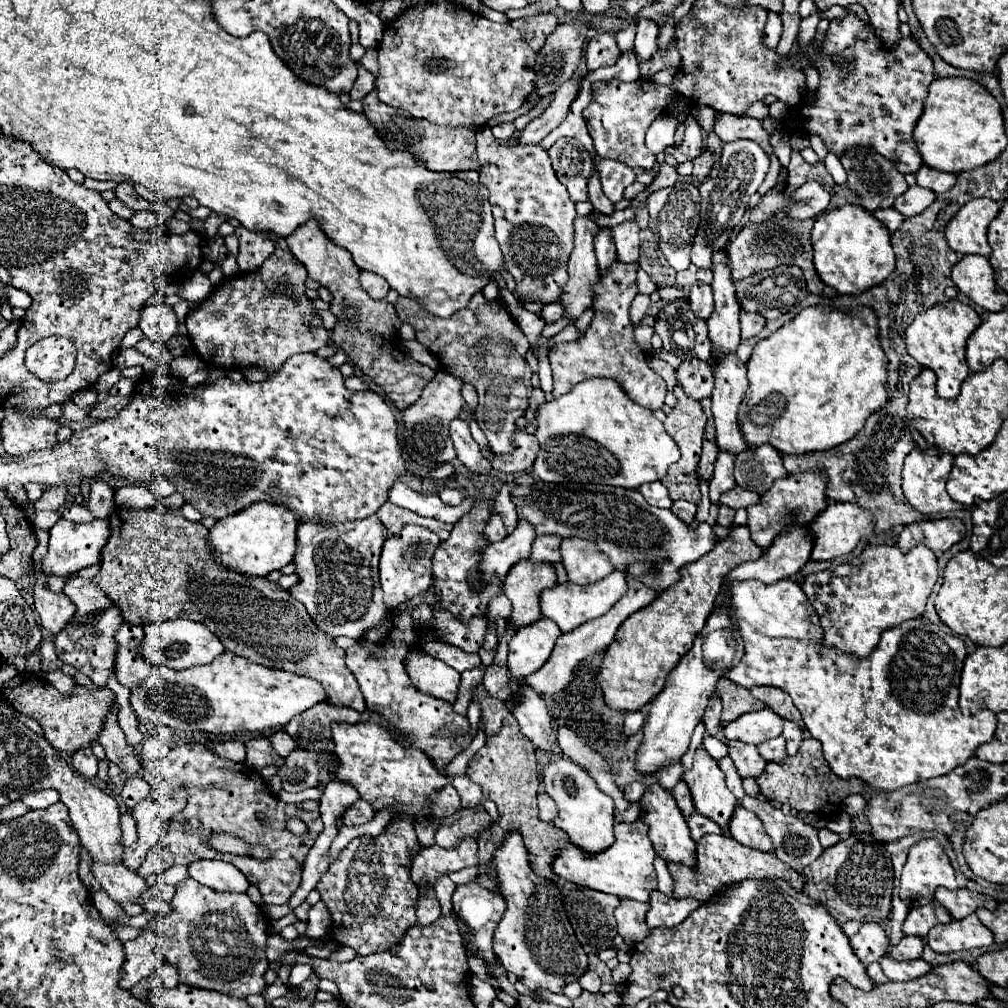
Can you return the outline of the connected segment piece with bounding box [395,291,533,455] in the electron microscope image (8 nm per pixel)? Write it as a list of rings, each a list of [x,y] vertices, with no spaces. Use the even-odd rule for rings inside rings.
[[[477,291],[465,309],[447,319],[431,315],[419,303],[407,297],[399,297],[395,309],[403,323],[415,327],[417,341],[423,343],[449,373],[459,375],[477,389],[479,407],[475,409],[475,419],[487,435],[493,453],[511,453],[513,435],[517,431],[515,421],[523,415],[533,385],[531,369],[525,361],[529,341],[519,329],[517,321],[509,315],[507,307],[499,299],[489,301],[483,297],[483,291]]]

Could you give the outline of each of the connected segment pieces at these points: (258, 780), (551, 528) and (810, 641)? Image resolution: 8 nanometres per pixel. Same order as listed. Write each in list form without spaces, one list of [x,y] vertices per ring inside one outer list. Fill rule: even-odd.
[[[189,743],[181,749],[171,749],[165,759],[145,763],[145,773],[171,773],[171,781],[175,781],[175,787],[187,787],[189,803],[181,813],[171,817],[167,835],[147,853],[141,869],[137,869],[141,877],[149,877],[153,873],[161,875],[173,865],[187,865],[200,859],[221,860],[235,865],[247,877],[249,883],[259,887],[263,903],[287,903],[287,899],[295,893],[295,889],[301,883],[301,863],[305,861],[317,835],[323,831],[317,801],[303,801],[301,805],[283,803],[277,795],[271,795],[271,789],[267,781],[259,775],[259,771],[247,767],[245,763],[235,763],[231,759],[219,757],[209,745],[203,743]],[[257,813],[263,813],[265,819],[257,819]],[[293,815],[309,823],[309,833],[301,839],[285,829],[287,819]],[[219,831],[231,833],[243,839],[247,845],[267,847],[271,857],[267,861],[257,861],[247,855],[237,857],[215,851],[213,847],[209,847],[207,839],[211,833]]]
[[[535,479],[533,487],[519,485],[511,491],[511,499],[517,505],[519,519],[527,519],[535,525],[537,533],[555,533],[565,537],[583,537],[595,541],[597,547],[609,557],[615,569],[625,569],[637,561],[657,561],[661,569],[655,577],[645,577],[643,583],[655,591],[663,591],[679,581],[679,569],[687,561],[696,561],[709,552],[717,537],[707,523],[701,523],[697,531],[685,525],[669,509],[651,507],[639,489],[607,487],[607,485],[575,485],[575,483],[543,483]]]
[[[781,579],[773,585],[767,585],[763,581],[739,581],[739,583],[731,583],[731,615],[733,615],[733,621],[739,625],[739,631],[741,631],[741,637],[745,641],[745,655],[743,659],[739,661],[737,667],[729,669],[727,671],[727,677],[741,685],[741,687],[755,687],[755,685],[773,685],[773,687],[779,687],[783,689],[785,693],[791,695],[795,707],[801,711],[803,715],[803,723],[805,723],[805,729],[811,733],[813,739],[819,739],[821,745],[823,745],[823,757],[827,759],[827,763],[831,765],[833,773],[841,779],[851,779],[851,777],[859,777],[863,779],[867,785],[875,787],[875,789],[881,789],[881,791],[895,791],[899,787],[905,787],[905,785],[911,785],[911,783],[917,783],[917,781],[923,781],[923,779],[931,779],[931,777],[941,777],[941,775],[947,775],[951,773],[957,765],[963,765],[979,745],[987,743],[993,739],[993,733],[995,733],[995,727],[997,727],[997,717],[993,711],[987,711],[987,719],[977,719],[977,717],[965,717],[959,709],[959,703],[957,703],[957,691],[959,691],[959,677],[961,677],[961,671],[963,671],[963,661],[967,657],[967,651],[965,651],[965,643],[963,639],[959,639],[957,635],[951,635],[951,633],[945,633],[941,631],[935,623],[927,621],[925,617],[917,617],[917,619],[909,619],[909,621],[903,621],[887,631],[883,631],[881,639],[879,639],[879,645],[873,649],[873,653],[869,657],[863,657],[859,659],[857,655],[845,655],[845,653],[839,653],[835,651],[835,647],[823,647],[823,627],[819,623],[819,617],[815,615],[815,609],[809,605],[809,599],[807,595],[803,593],[803,589],[791,581],[791,579]]]

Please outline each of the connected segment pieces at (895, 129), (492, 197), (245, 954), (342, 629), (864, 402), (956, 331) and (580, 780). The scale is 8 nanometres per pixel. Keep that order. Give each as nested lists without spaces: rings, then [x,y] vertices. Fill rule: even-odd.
[[[849,11],[845,17],[833,19],[829,23],[825,39],[819,45],[815,45],[815,41],[809,43],[807,53],[809,53],[813,65],[819,69],[821,81],[819,81],[819,87],[815,89],[815,95],[811,101],[803,99],[799,105],[791,107],[791,111],[787,115],[787,133],[789,135],[801,133],[807,137],[819,135],[823,139],[823,143],[827,145],[827,149],[831,153],[835,153],[839,159],[843,157],[843,153],[847,149],[863,145],[863,147],[873,147],[883,157],[891,159],[891,163],[895,163],[895,167],[903,175],[919,171],[919,167],[923,165],[923,159],[915,147],[913,127],[915,127],[917,119],[921,117],[923,99],[925,99],[927,87],[931,85],[935,75],[933,75],[933,61],[921,49],[917,39],[913,35],[901,37],[901,41],[895,43],[895,47],[883,47],[883,43],[879,43],[879,37],[875,35],[875,31],[871,31],[871,23],[861,21],[853,11]],[[835,55],[843,57],[845,67],[841,67],[833,61]]]
[[[489,127],[477,131],[477,153],[481,163],[481,183],[489,189],[489,203],[495,219],[495,237],[501,245],[503,259],[507,271],[513,275],[517,283],[517,293],[523,297],[523,301],[539,301],[543,305],[559,301],[559,295],[563,293],[563,285],[567,283],[567,259],[573,251],[573,221],[577,217],[575,203],[571,203],[567,189],[563,183],[559,183],[553,167],[551,157],[547,149],[541,145],[501,145],[495,141]]]
[[[187,877],[177,885],[171,903],[175,911],[167,917],[155,917],[147,927],[163,937],[157,951],[163,961],[179,967],[179,983],[215,989],[235,997],[263,993],[267,987],[265,971],[269,969],[269,961],[265,959],[269,921],[247,893],[211,891],[211,887],[203,887]],[[229,953],[243,959],[217,959]]]
[[[377,515],[347,523],[301,523],[297,529],[297,575],[299,583],[291,595],[307,605],[309,615],[327,635],[361,639],[371,627],[387,619],[383,591],[379,583],[379,555],[387,539],[387,529]]]
[[[857,305],[857,307],[851,307],[849,311],[837,311],[833,307],[807,307],[795,319],[791,319],[781,329],[777,329],[771,337],[757,343],[757,347],[753,349],[753,355],[751,355],[751,359],[747,363],[747,379],[749,379],[749,389],[747,389],[745,397],[743,397],[743,403],[741,403],[743,407],[739,407],[739,427],[741,427],[743,439],[745,439],[747,445],[759,447],[763,443],[769,443],[777,451],[791,453],[791,455],[807,453],[807,451],[825,451],[825,449],[837,447],[837,445],[845,443],[847,439],[851,439],[851,435],[861,431],[863,423],[867,421],[867,415],[873,415],[875,411],[879,411],[879,407],[883,407],[887,403],[887,399],[889,399],[889,391],[887,391],[887,357],[885,357],[885,353],[881,349],[881,343],[879,343],[877,315],[867,305]]]
[[[961,301],[937,303],[931,309],[919,313],[905,331],[907,351],[923,367],[929,367],[937,375],[937,393],[943,399],[955,399],[959,395],[961,383],[969,375],[969,365],[965,361],[965,343],[969,335],[981,325],[981,317],[973,307]]]
[[[563,755],[551,757],[543,767],[543,783],[545,791],[555,799],[559,807],[559,817],[553,821],[555,827],[561,827],[571,843],[581,847],[587,853],[603,851],[613,843],[613,823],[615,823],[615,805],[609,795],[599,791],[595,779],[587,775],[577,763]]]

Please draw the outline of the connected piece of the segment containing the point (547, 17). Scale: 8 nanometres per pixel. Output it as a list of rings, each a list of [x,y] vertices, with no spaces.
[[[543,13],[543,15],[535,15],[535,17],[515,19],[515,21],[511,21],[511,25],[515,29],[519,29],[523,39],[531,45],[531,49],[539,51],[547,39],[547,35],[555,31],[559,21],[553,13]]]

